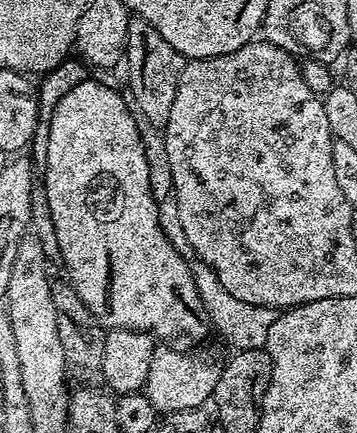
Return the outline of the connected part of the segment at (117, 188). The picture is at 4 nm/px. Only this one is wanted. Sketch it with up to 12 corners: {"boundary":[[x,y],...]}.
{"boundary":[[95,79],[46,123],[67,280],[112,329],[204,337],[137,118]]}

